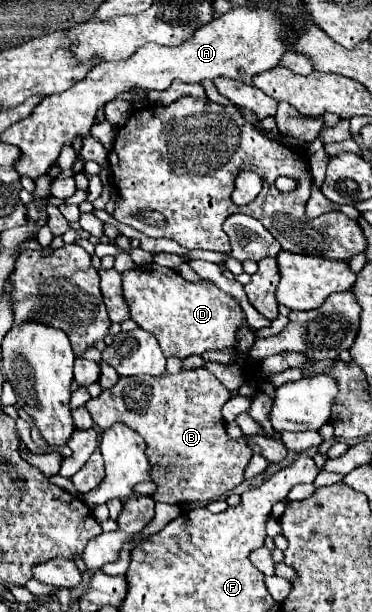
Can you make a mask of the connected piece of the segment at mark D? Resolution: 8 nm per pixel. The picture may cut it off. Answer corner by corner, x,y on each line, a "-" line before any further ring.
156,263
122,273
122,297
128,303
130,319
158,339
164,357
186,359
206,351
230,349
236,345
240,327
250,327
240,303
232,295
206,279
190,283
178,271

